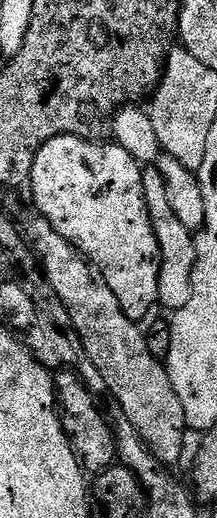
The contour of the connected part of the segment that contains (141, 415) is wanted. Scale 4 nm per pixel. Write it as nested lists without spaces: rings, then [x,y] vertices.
[[[39,217],[36,220],[31,227],[32,236],[30,235],[34,250],[41,260],[41,266],[47,276],[47,284],[65,305],[65,309],[85,345],[85,353],[91,358],[93,365],[97,365],[97,369],[101,369],[101,377],[105,377],[105,385],[109,385],[113,397],[117,397],[117,401],[121,401],[121,409],[125,409],[125,417],[129,417],[129,421],[133,421],[133,425],[137,425],[137,433],[141,433],[141,437],[151,446],[151,452],[162,463],[178,464],[181,457],[183,432],[188,429],[188,426],[181,405],[181,397],[177,397],[177,393],[173,389],[171,379],[167,376],[166,366],[153,357],[147,344],[148,336],[145,331],[143,335],[142,329],[139,328],[142,326],[131,318],[119,296],[107,284],[95,264],[90,259],[86,259],[72,243],[65,241],[65,237],[61,237],[61,233],[54,231],[47,224],[46,219]]]

